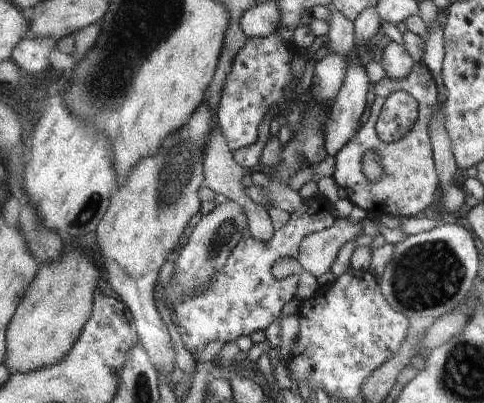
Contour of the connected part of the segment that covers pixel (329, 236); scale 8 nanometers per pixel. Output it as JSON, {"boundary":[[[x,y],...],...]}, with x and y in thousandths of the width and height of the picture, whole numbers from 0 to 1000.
{"boundary":[[[713,533],[696,536],[680,566],[634,583],[616,613],[612,648],[645,687],[661,687],[682,667],[698,618],[748,571],[744,553],[725,553]]]}

